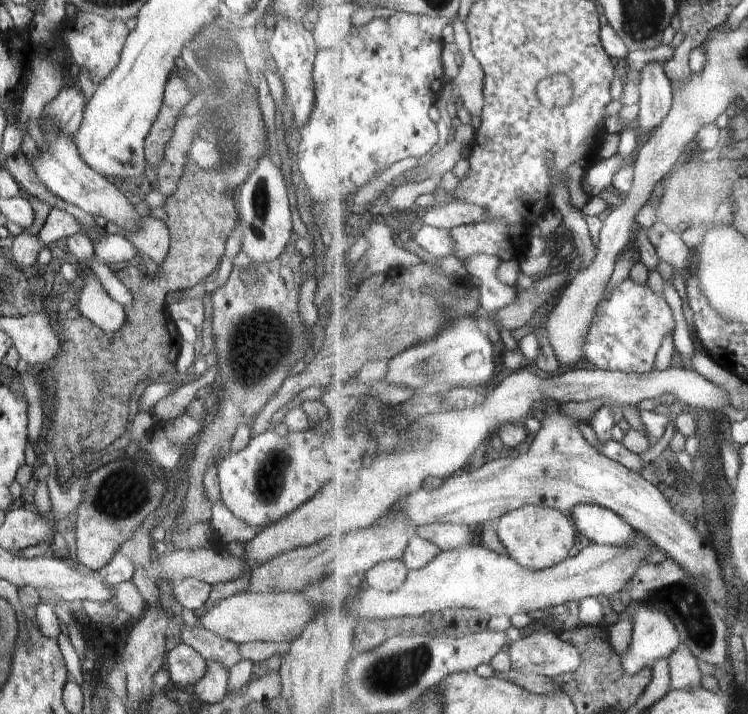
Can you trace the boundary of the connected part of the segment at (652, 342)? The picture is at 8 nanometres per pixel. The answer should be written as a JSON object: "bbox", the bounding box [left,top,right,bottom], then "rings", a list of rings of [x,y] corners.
{"bbox":[584,277,675,374],"rings":[[[628,277],[613,289],[606,290],[584,344],[584,364],[590,362],[600,370],[628,374],[653,372],[664,338],[674,334],[675,322],[672,308],[662,291]]]}

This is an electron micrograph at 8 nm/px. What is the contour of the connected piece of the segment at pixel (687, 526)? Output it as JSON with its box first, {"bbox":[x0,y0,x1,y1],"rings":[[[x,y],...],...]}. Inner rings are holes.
{"bbox":[389,404,730,608],"rings":[[[550,404],[547,418],[543,420],[544,428],[535,436],[527,453],[517,458],[495,459],[473,472],[465,470],[434,490],[420,488],[402,498],[389,516],[406,518],[406,522],[417,529],[436,523],[469,524],[474,528],[476,524],[495,524],[509,512],[528,505],[556,508],[569,517],[578,504],[602,505],[621,514],[635,529],[650,536],[668,557],[706,582],[720,606],[730,608],[730,590],[722,576],[718,554],[701,527],[692,524],[679,505],[672,503],[656,484],[600,454],[578,426],[584,424],[584,420],[560,411],[558,404]]]}

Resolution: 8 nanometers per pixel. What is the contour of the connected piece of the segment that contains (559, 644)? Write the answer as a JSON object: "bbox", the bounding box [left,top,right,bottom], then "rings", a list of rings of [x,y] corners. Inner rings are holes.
{"bbox":[510,632,582,678],"rings":[[[536,632],[530,636],[513,642],[510,646],[510,658],[512,658],[512,669],[522,670],[528,674],[539,674],[542,676],[556,678],[562,672],[576,672],[582,666],[582,651],[577,646],[564,642],[560,635],[555,632]]]}

